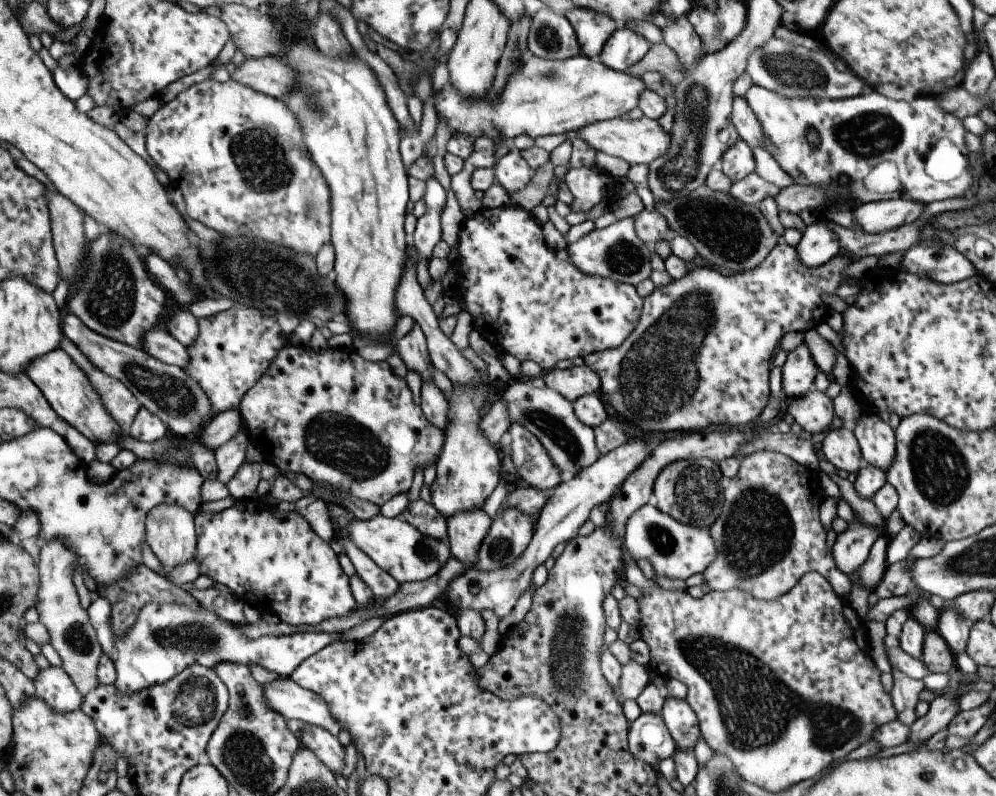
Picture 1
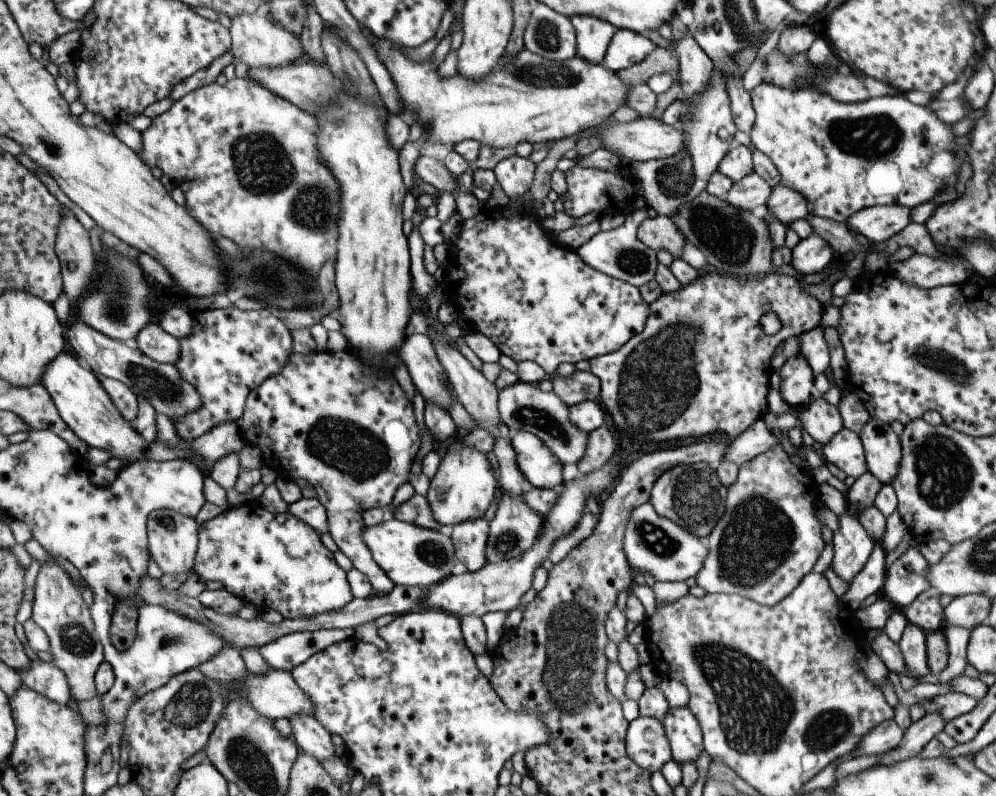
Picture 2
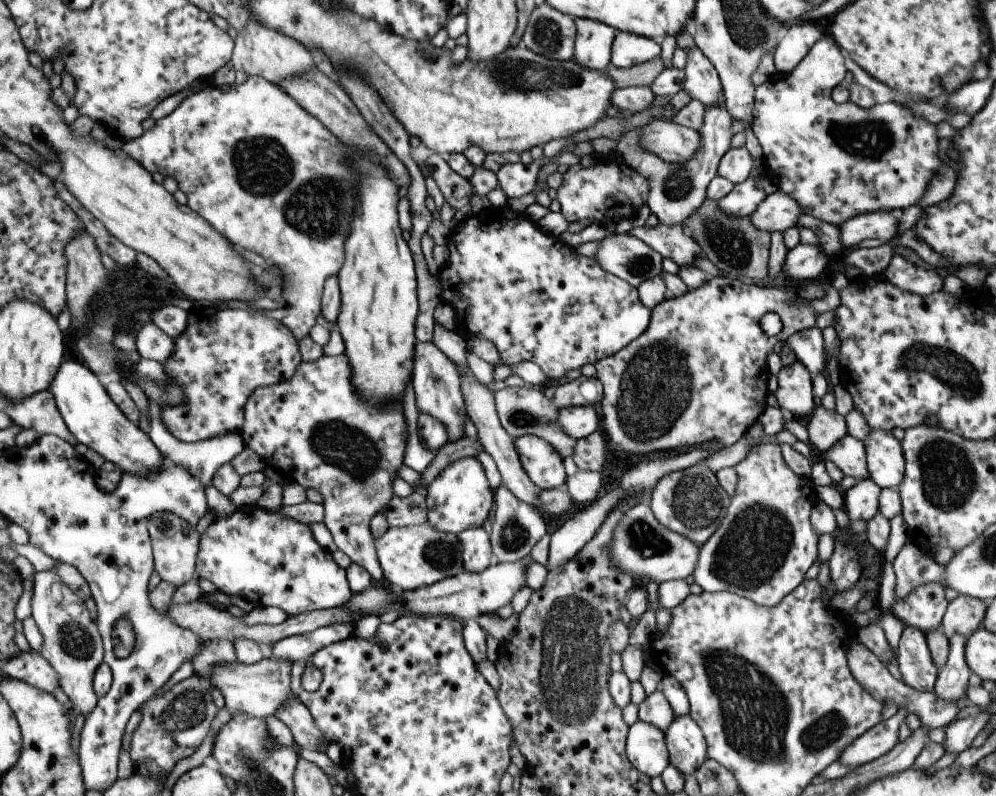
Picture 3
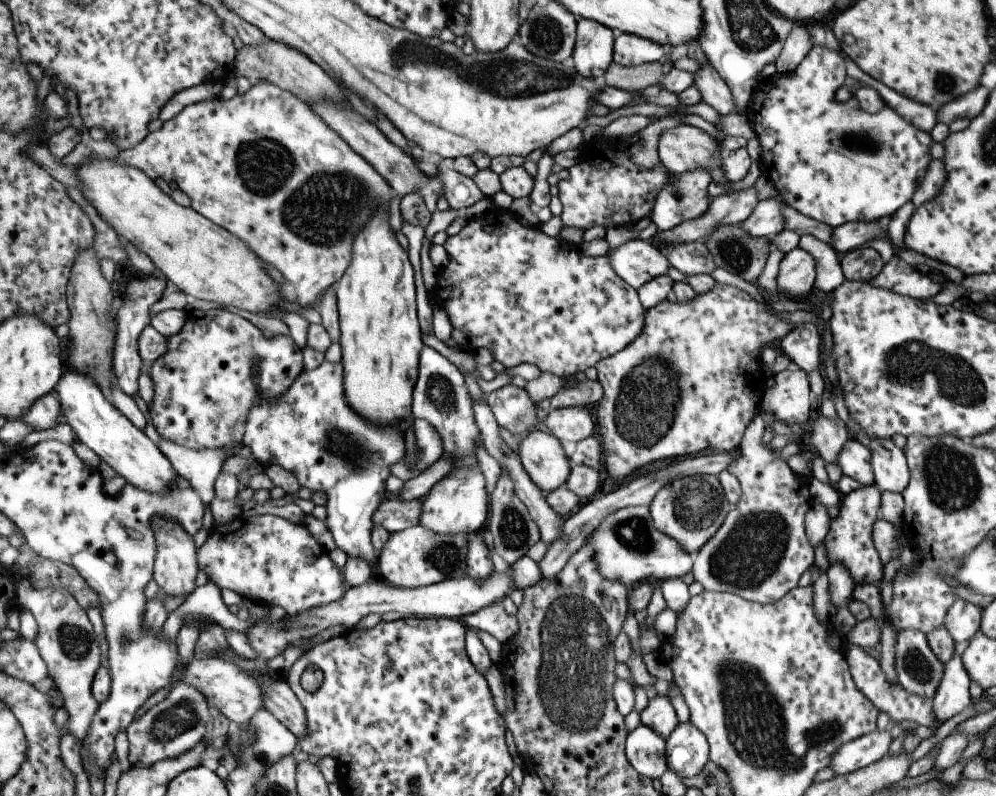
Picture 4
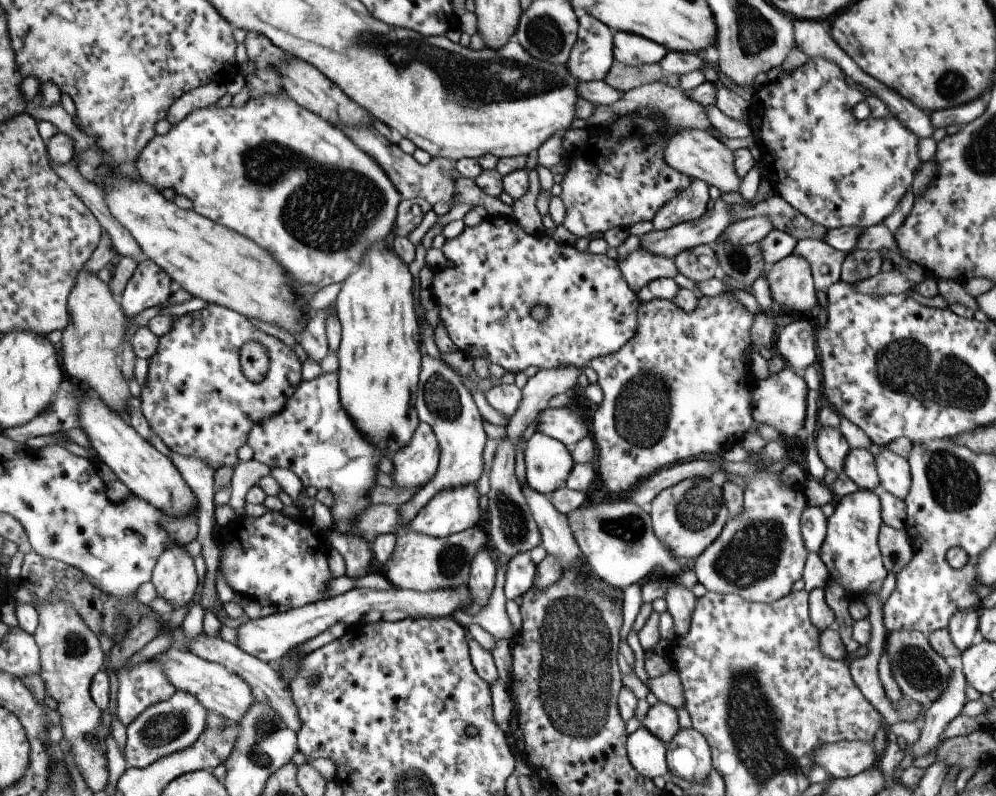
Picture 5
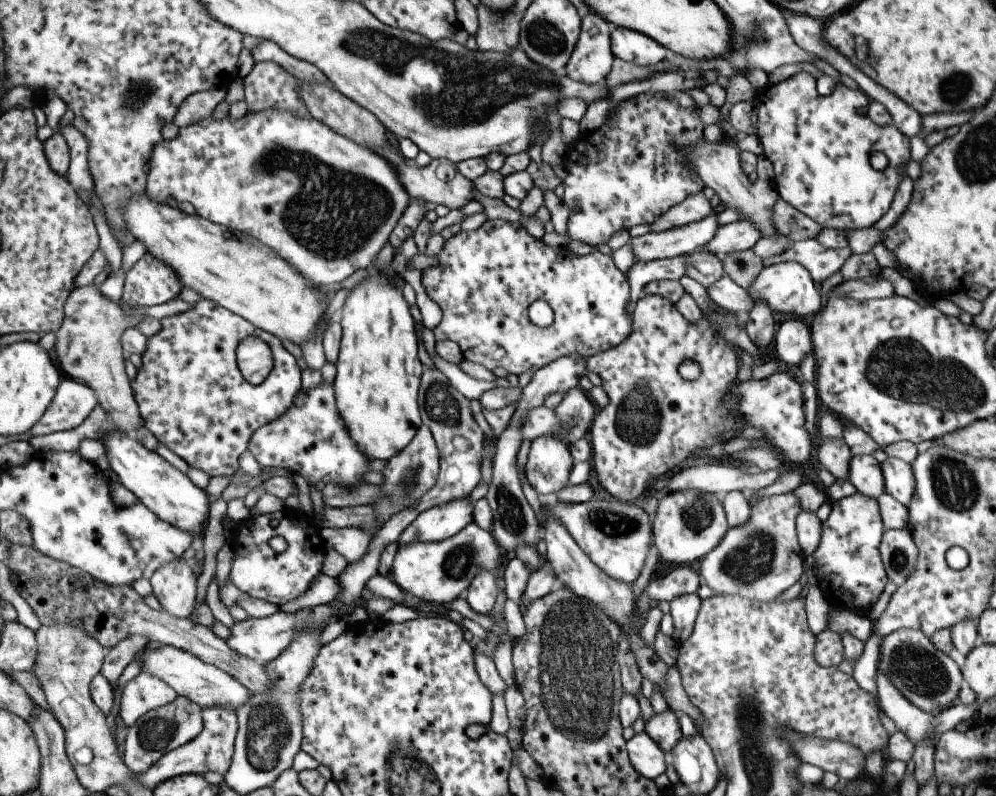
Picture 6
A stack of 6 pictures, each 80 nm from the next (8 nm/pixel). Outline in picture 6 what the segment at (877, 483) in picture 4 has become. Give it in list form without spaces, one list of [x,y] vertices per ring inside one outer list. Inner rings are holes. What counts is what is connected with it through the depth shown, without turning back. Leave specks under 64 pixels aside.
[[[887,457],[880,463],[880,469],[883,475],[884,492],[907,507],[915,488],[910,464],[895,457]]]

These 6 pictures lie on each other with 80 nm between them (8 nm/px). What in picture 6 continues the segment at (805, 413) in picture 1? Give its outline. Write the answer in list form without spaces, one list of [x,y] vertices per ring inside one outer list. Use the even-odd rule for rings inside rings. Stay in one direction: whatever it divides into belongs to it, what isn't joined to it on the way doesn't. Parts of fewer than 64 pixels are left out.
[[[821,438],[817,456],[821,468],[828,470],[834,479],[848,478],[849,461],[852,454],[842,439]]]

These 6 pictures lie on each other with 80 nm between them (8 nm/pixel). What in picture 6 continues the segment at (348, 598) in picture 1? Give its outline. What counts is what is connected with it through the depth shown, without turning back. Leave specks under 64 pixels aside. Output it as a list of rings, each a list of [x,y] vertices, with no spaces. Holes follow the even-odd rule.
[[[287,509],[251,516],[246,521],[236,523],[228,537],[230,542],[237,544],[229,573],[230,579],[254,599],[263,599],[283,606],[309,590],[311,582],[324,572],[328,548],[322,535],[322,527],[312,517],[305,518]],[[273,536],[282,536],[287,542],[287,548],[282,553],[271,548],[269,540]]]

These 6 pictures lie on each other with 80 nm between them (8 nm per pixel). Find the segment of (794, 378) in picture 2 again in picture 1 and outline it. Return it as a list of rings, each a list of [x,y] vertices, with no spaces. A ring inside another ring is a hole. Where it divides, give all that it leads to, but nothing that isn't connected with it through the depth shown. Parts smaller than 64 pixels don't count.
[[[801,343],[794,350],[787,352],[786,360],[781,369],[781,395],[785,401],[790,401],[807,394],[819,372],[812,360],[810,350]]]

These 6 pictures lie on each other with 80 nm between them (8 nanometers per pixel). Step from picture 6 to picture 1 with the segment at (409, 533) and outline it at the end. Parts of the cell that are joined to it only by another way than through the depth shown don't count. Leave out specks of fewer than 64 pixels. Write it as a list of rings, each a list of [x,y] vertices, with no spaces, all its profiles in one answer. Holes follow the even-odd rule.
[[[476,383],[473,387],[453,386],[448,410],[450,423],[444,432],[444,449],[436,462],[438,475],[429,488],[431,502],[446,519],[457,513],[482,509],[485,498],[493,492],[495,484],[499,482],[499,458],[478,429],[478,422],[487,407],[487,402],[489,398],[484,396],[484,392]]]

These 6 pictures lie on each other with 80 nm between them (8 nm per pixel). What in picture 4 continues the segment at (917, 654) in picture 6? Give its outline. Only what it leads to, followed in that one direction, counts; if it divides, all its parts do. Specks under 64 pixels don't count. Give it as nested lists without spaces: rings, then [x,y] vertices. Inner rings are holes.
[[[921,631],[896,632],[893,662],[897,684],[912,695],[931,700],[943,676],[944,665],[931,652]]]

